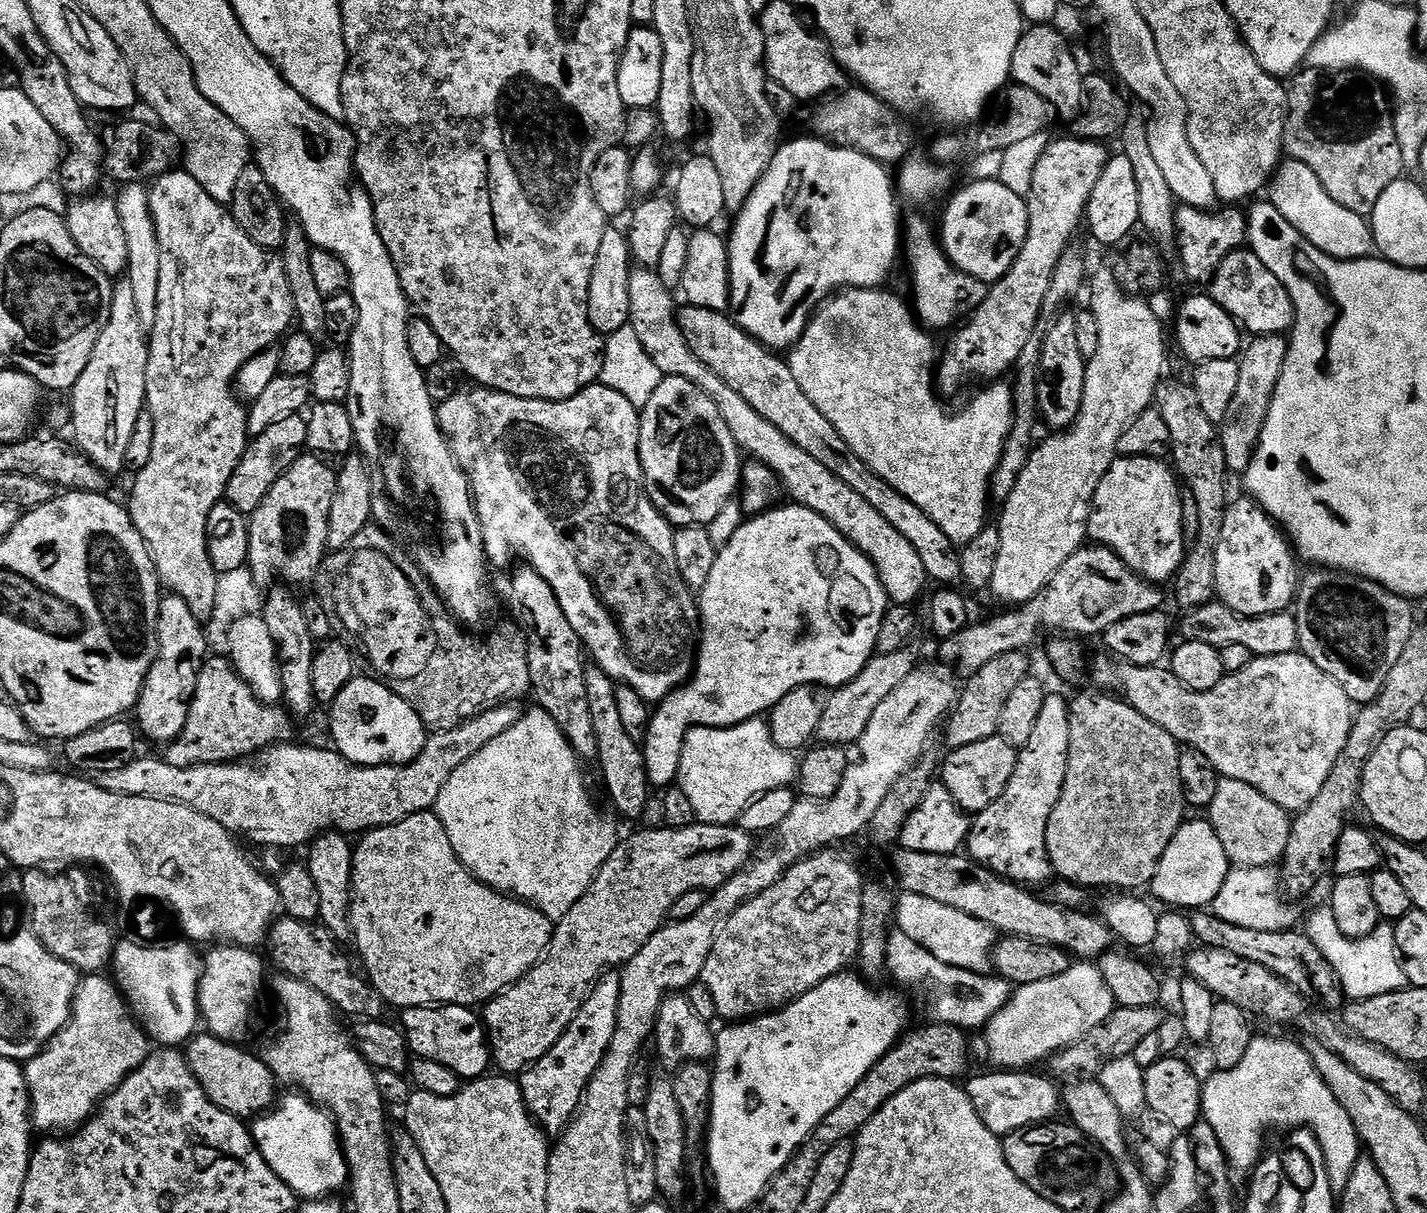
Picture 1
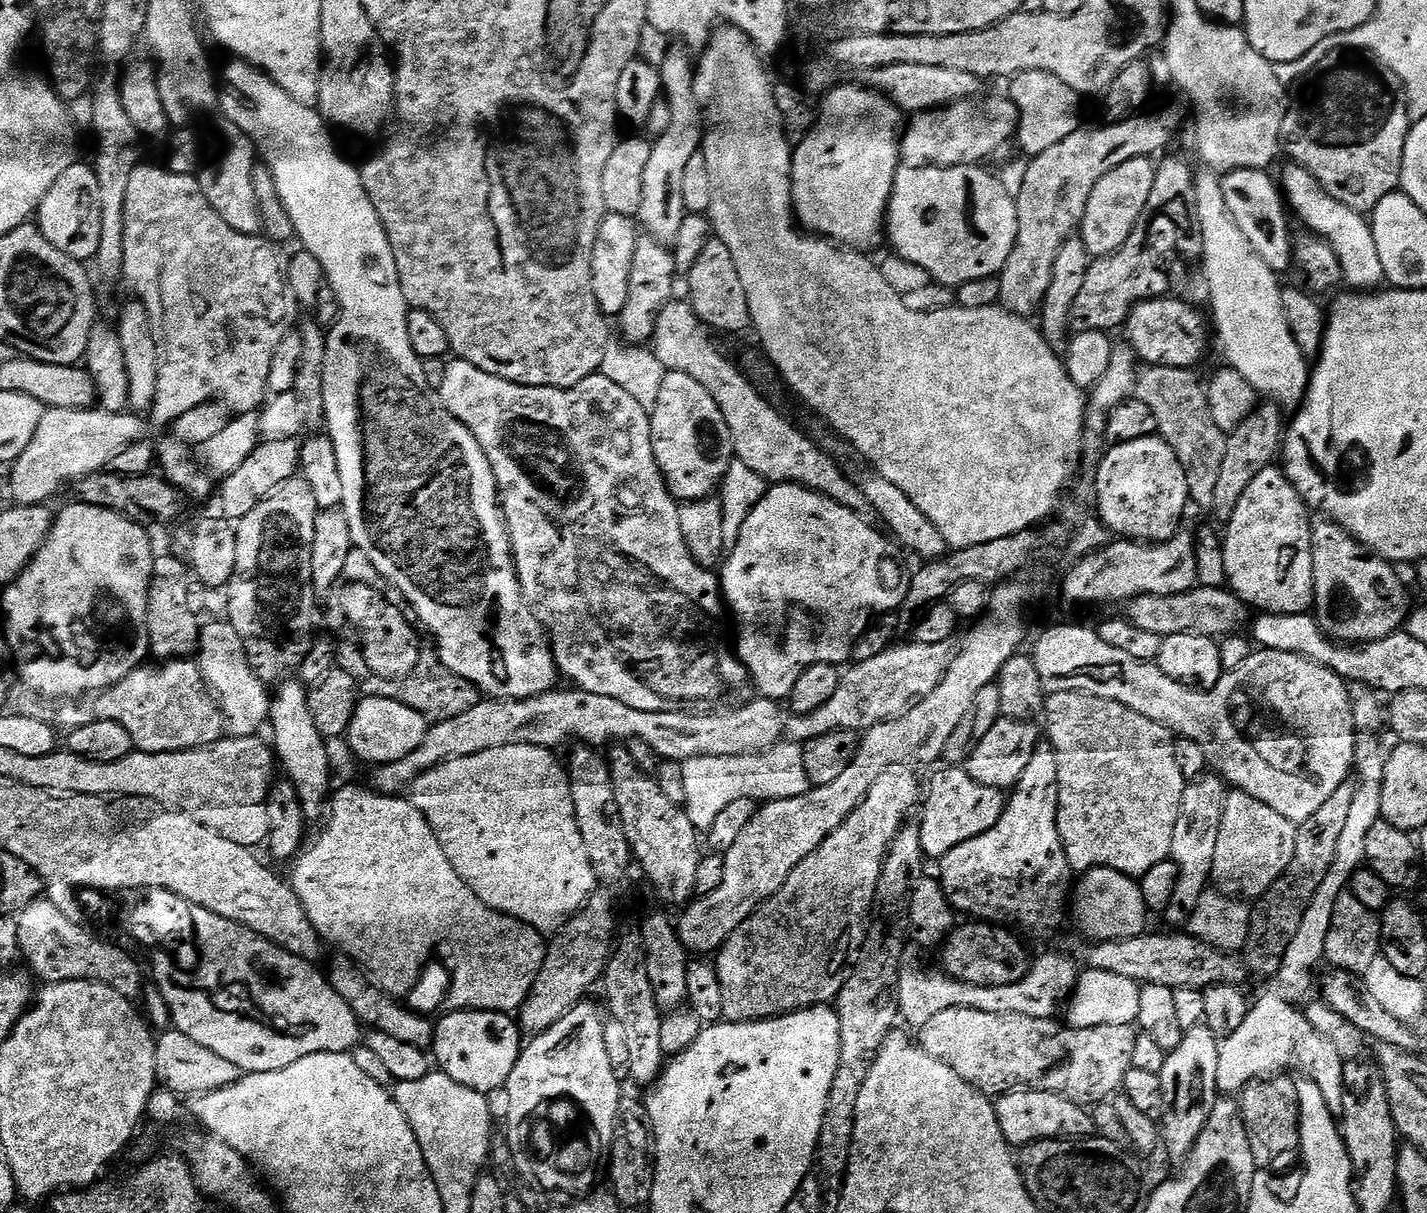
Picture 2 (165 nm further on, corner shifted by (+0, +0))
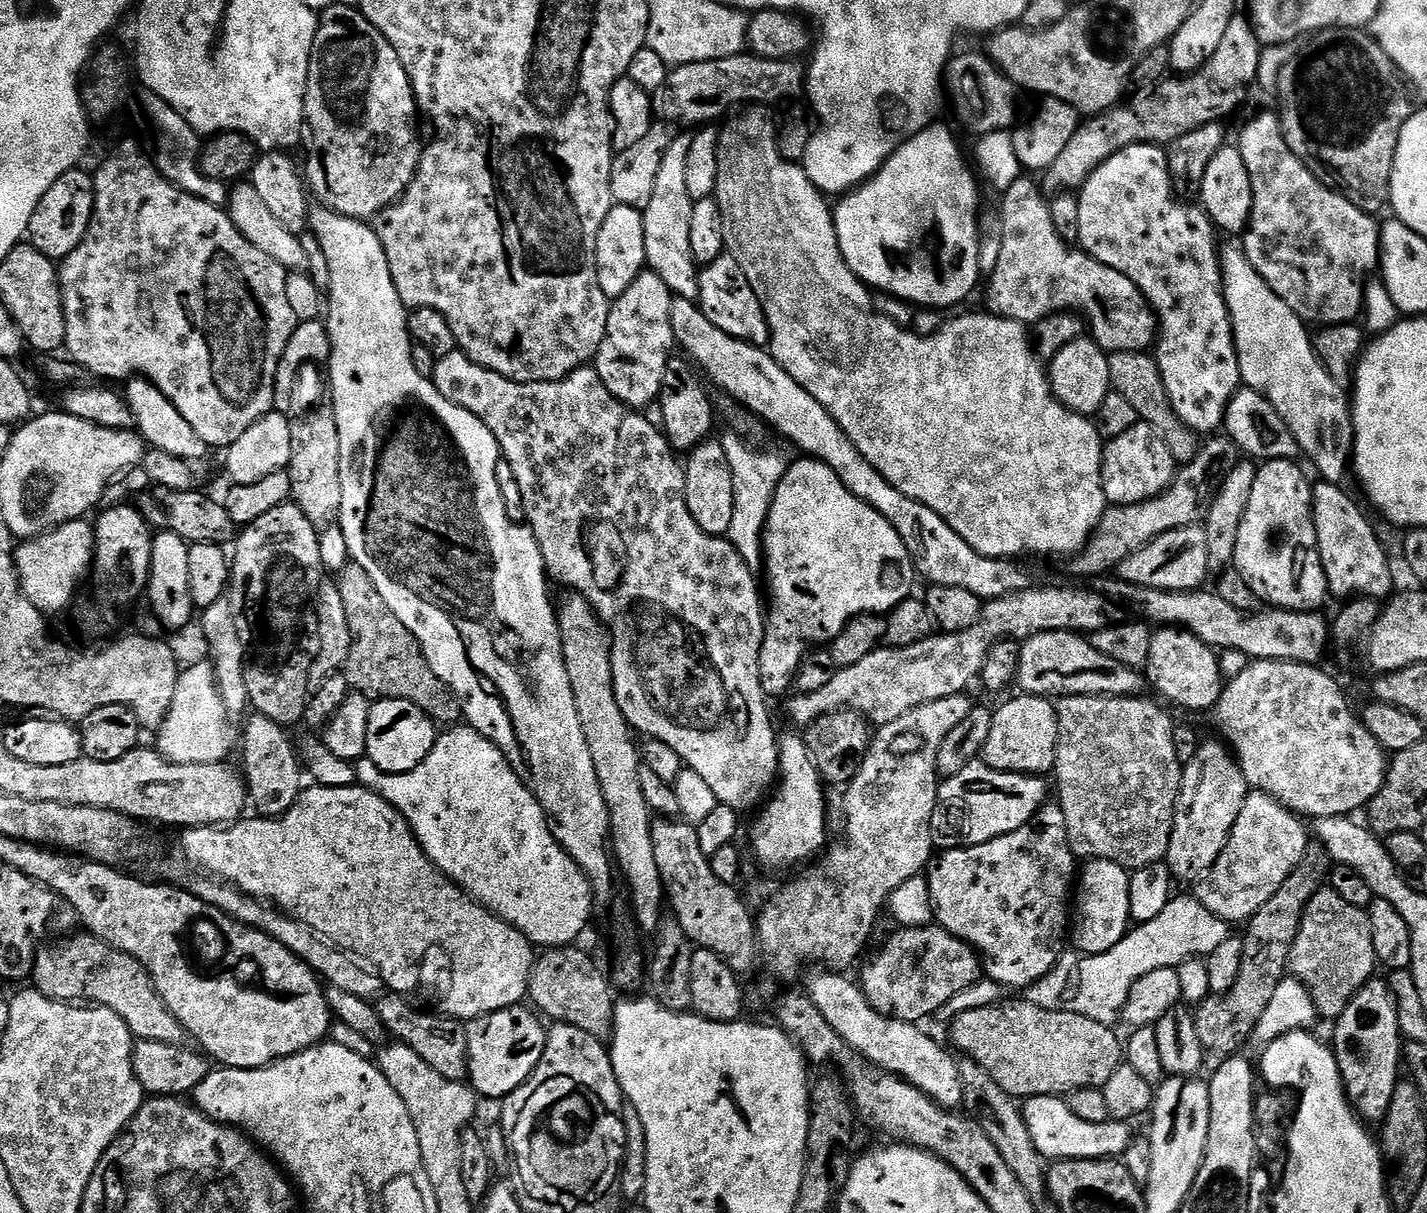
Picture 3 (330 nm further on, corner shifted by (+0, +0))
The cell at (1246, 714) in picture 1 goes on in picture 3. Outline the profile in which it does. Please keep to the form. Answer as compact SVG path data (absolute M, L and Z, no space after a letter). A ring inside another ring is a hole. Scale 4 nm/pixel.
M1043 632L1020 644L1020 659L1015 683L1030 696L1139 696L1146 680L1137 669L1122 666L1094 650L1091 639L1074 632Z

